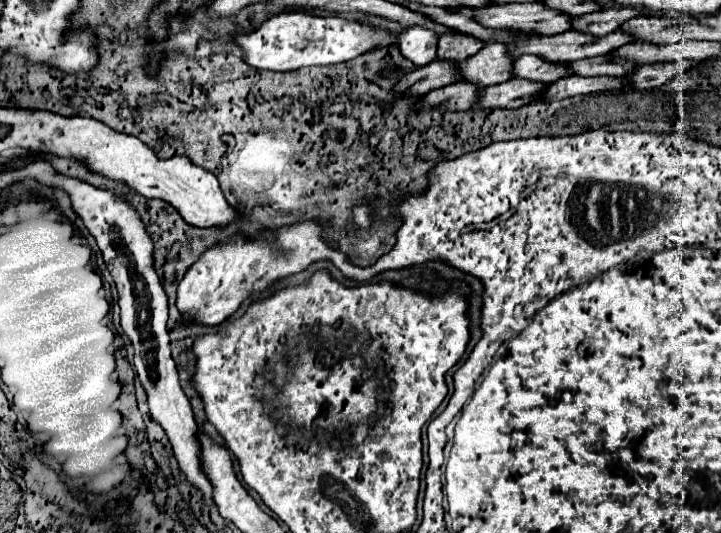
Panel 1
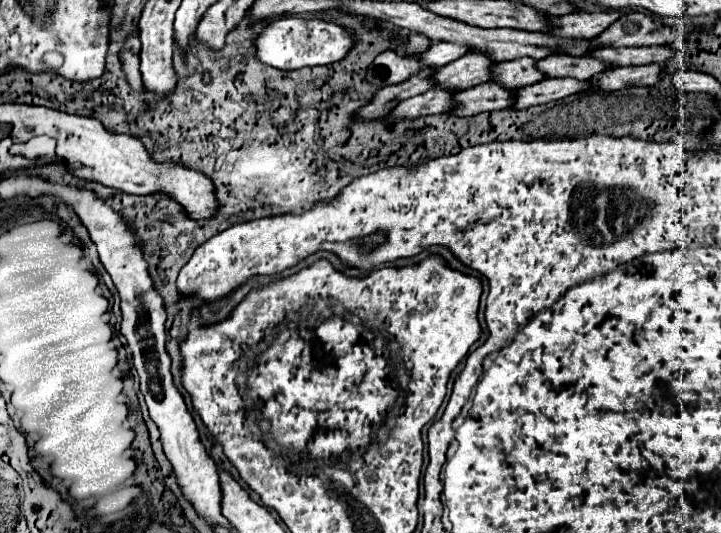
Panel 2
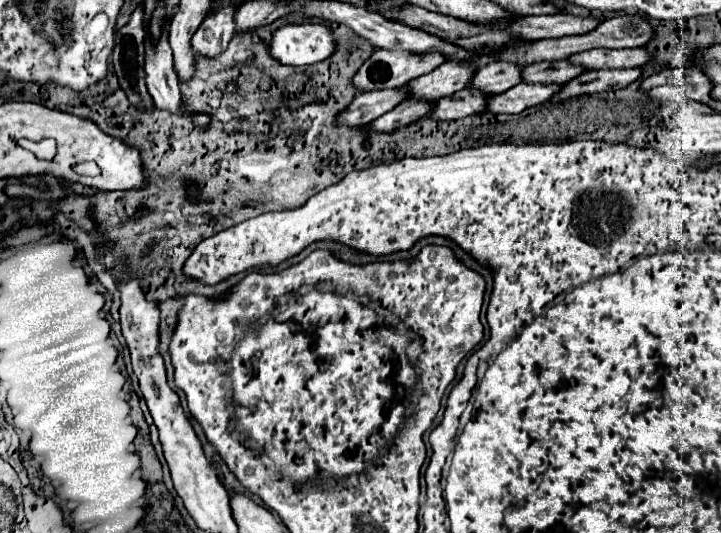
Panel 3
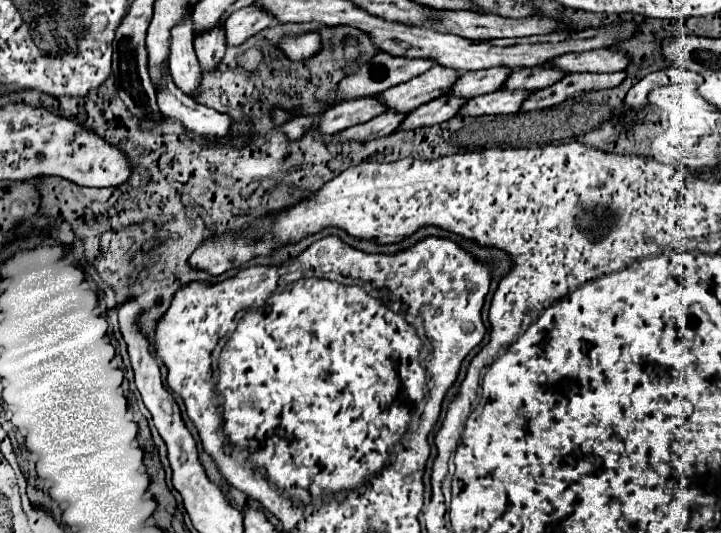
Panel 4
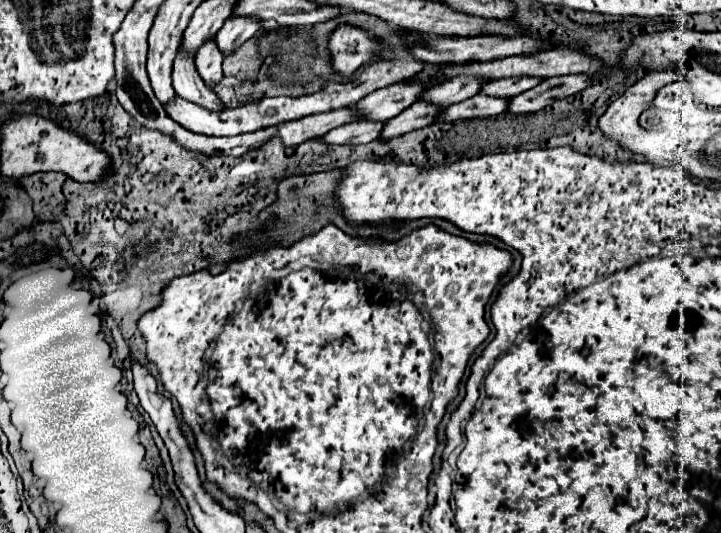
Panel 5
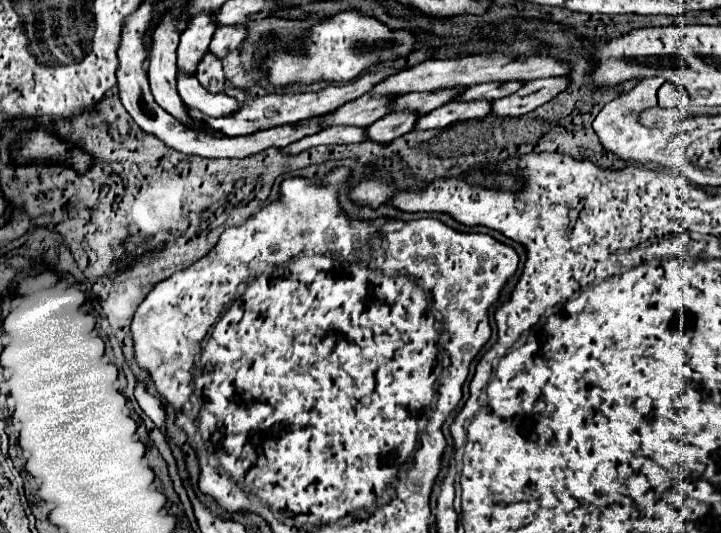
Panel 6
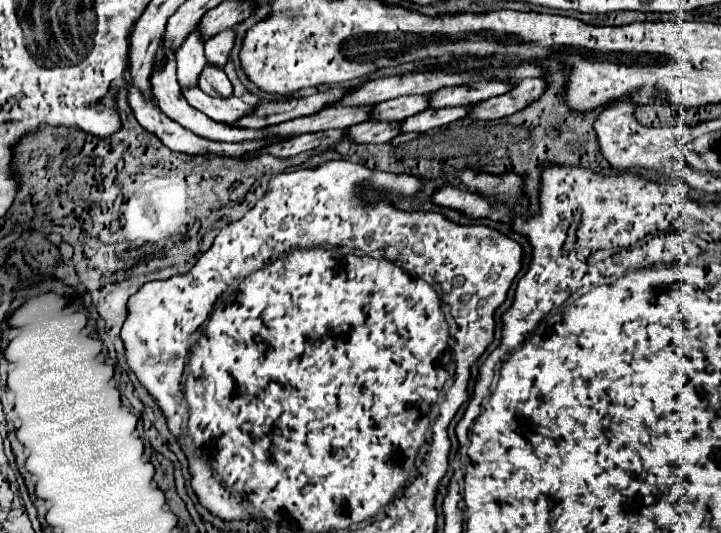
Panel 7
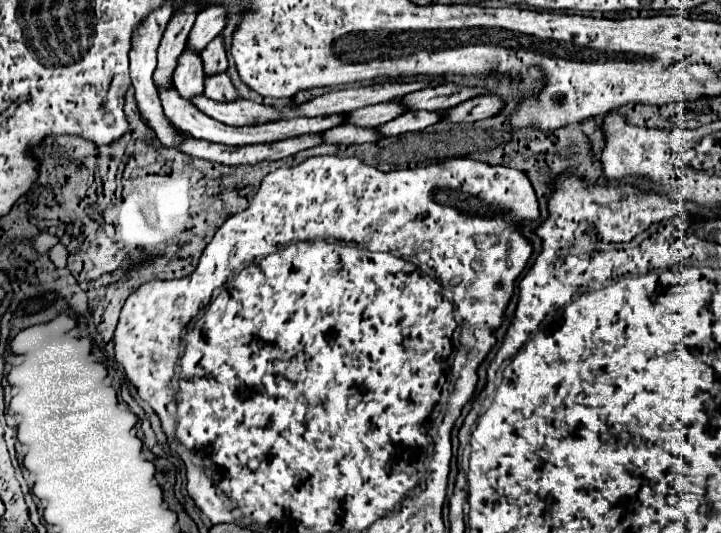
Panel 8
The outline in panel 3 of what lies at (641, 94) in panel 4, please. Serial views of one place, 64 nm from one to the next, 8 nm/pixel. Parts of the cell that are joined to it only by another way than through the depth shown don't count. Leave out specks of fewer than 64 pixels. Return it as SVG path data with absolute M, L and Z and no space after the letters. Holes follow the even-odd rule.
M672 70L652 74L652 76L648 76L648 78L642 82L642 90L650 90L650 88L660 86L660 84L670 84L670 80L672 80Z

